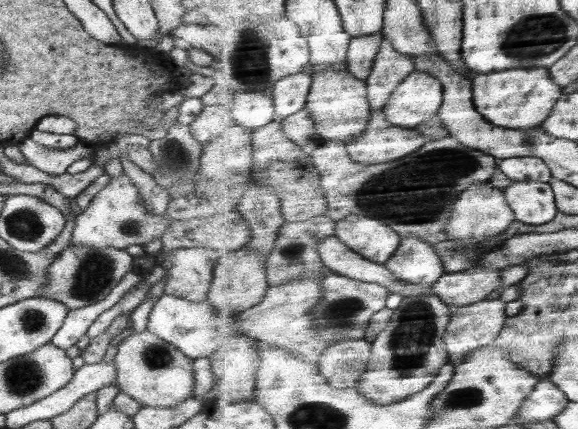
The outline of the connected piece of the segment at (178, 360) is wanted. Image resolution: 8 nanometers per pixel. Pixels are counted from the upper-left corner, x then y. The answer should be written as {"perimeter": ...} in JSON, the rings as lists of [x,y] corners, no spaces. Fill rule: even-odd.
{"perimeter":[[[145,329],[131,334],[118,346],[113,359],[116,365],[116,386],[143,406],[174,408],[194,397],[195,379],[192,360]]]}

